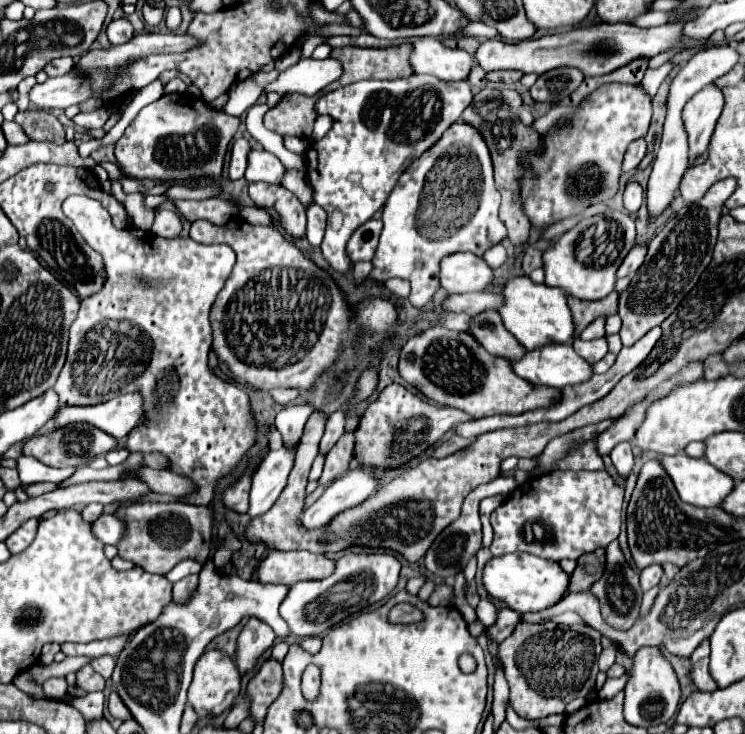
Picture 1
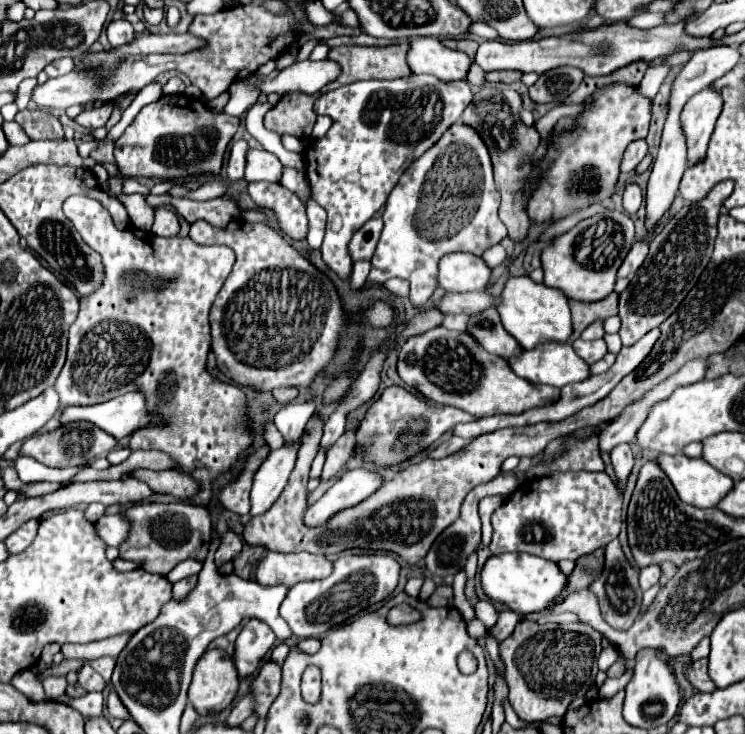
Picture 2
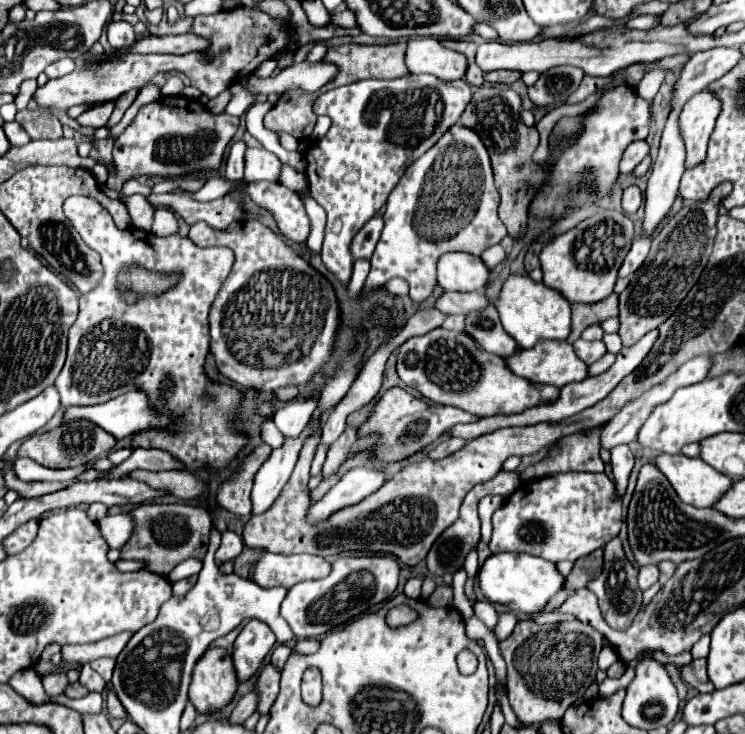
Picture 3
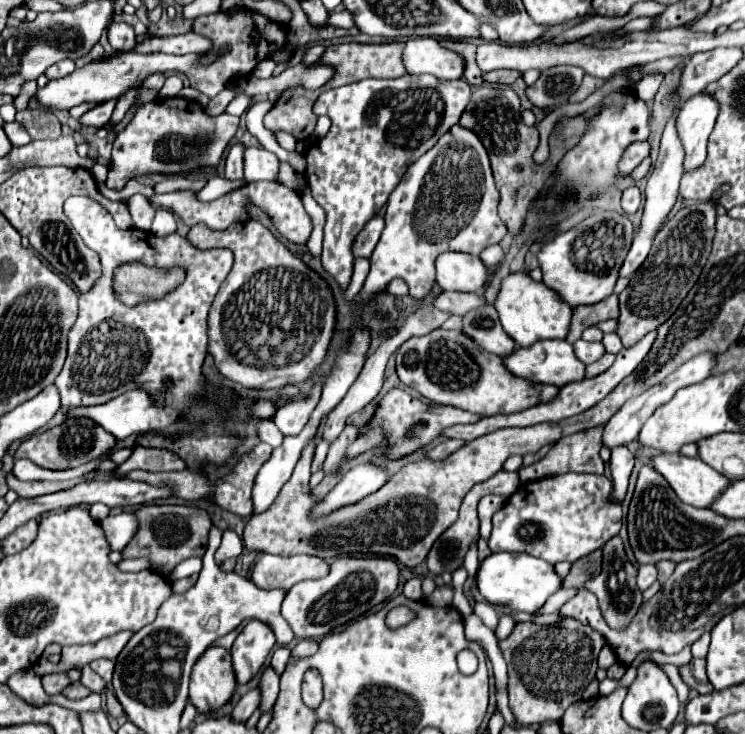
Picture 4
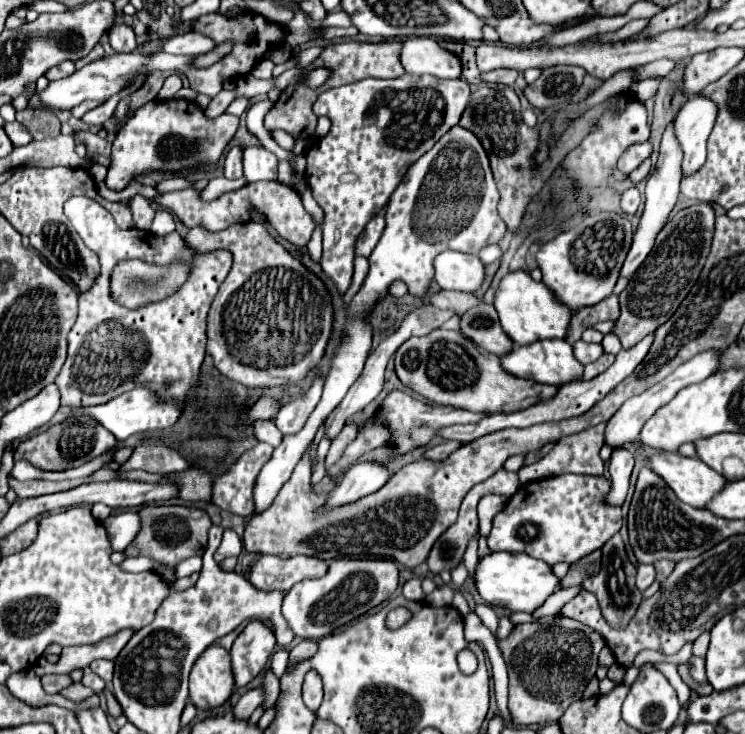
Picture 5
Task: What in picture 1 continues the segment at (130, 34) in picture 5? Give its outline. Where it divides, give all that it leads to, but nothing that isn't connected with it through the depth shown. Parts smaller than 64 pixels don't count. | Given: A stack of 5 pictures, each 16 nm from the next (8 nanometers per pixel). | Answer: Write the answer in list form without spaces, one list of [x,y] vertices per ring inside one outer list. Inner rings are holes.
[[[120,18],[120,20],[112,20],[108,24],[106,34],[108,34],[110,44],[126,44],[134,38],[134,28],[126,18]]]

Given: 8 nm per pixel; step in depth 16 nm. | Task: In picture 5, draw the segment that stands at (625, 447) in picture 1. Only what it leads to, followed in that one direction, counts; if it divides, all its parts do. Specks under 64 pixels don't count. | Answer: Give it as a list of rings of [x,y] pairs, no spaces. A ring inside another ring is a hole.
[[[616,448],[612,452],[610,464],[608,464],[608,472],[610,472],[610,490],[608,496],[604,496],[604,502],[608,506],[622,506],[626,492],[628,492],[628,482],[630,482],[630,474],[634,468],[634,458],[628,450]]]

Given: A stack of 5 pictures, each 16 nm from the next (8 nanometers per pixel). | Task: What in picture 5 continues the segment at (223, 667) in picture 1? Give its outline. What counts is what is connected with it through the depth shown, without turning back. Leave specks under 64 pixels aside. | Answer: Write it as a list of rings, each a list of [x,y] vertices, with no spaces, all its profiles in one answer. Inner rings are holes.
[[[212,644],[208,646],[190,672],[190,700],[198,710],[212,710],[224,704],[234,690],[228,652]]]

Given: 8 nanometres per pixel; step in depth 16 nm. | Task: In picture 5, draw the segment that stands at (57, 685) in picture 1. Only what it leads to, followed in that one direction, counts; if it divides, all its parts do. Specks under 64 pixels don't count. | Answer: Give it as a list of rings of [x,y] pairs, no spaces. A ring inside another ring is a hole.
[[[46,674],[42,676],[42,688],[46,694],[58,694],[62,688],[70,686],[72,678],[66,674]]]

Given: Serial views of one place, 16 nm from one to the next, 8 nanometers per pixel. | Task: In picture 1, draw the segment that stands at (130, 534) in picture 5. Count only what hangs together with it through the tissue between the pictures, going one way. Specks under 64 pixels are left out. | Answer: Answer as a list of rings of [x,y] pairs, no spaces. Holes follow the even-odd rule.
[[[104,512],[96,522],[92,522],[92,528],[100,536],[100,540],[104,540],[104,544],[110,546],[118,546],[118,542],[124,538],[126,532],[124,522],[110,512]]]

